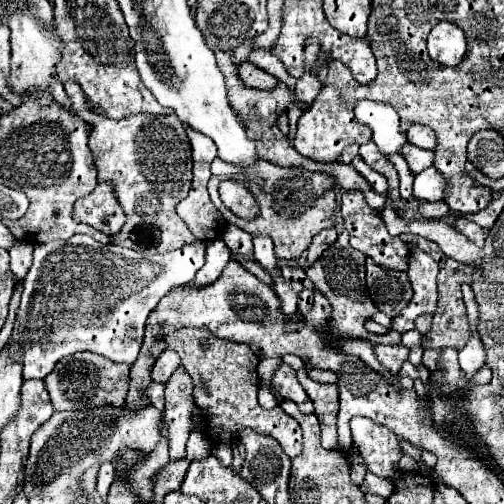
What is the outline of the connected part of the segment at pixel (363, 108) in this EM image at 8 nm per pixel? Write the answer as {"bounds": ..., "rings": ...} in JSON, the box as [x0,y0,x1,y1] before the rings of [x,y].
{"bounds":[354,101,406,155],"rings":[[[358,101],[354,107],[356,119],[372,129],[372,141],[384,155],[398,153],[406,143],[406,135],[398,129],[398,113],[384,103]]]}

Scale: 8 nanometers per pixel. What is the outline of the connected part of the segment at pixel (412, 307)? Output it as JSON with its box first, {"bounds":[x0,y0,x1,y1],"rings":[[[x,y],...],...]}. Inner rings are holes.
{"bounds":[390,249,438,333],"rings":[[[422,249],[412,251],[410,257],[410,269],[408,269],[408,277],[412,283],[412,299],[406,305],[406,309],[392,317],[390,329],[398,331],[398,333],[406,333],[416,329],[414,321],[420,315],[432,315],[436,309],[436,275],[438,275],[438,263],[424,253]]]}

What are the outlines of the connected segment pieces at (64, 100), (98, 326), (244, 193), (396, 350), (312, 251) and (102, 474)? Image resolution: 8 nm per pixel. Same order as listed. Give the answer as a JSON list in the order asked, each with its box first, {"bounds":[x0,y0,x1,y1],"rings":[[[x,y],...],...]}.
[{"bounds":[52,81,72,111],"rings":[[[54,81],[54,85],[52,85],[52,95],[54,95],[54,99],[56,99],[56,101],[60,101],[60,103],[62,103],[62,107],[64,107],[64,109],[70,109],[70,111],[72,111],[70,97],[66,95],[66,91],[64,91],[64,87],[62,87],[62,83],[60,83],[60,81]]]},{"bounds":[10,235,206,379],"rings":[[[74,235],[68,241],[50,241],[34,247],[34,263],[24,279],[22,301],[10,335],[10,357],[22,359],[24,379],[42,379],[54,371],[56,363],[78,351],[90,351],[116,363],[134,363],[144,339],[144,323],[158,301],[176,285],[186,285],[206,263],[206,243],[196,239],[182,249],[162,255],[148,255],[118,245],[102,245],[86,235]]]},{"bounds":[220,179,258,221],"rings":[[[234,179],[222,181],[220,199],[234,215],[238,215],[246,221],[258,217],[258,203],[256,203],[254,195],[250,193],[250,189],[246,187],[246,183],[242,183],[242,181],[234,181]]]},{"bounds":[374,345,408,375],"rings":[[[376,345],[374,347],[380,363],[392,373],[398,375],[402,369],[402,363],[408,359],[408,347],[404,345],[394,345],[394,347],[386,347],[386,345]]]},{"bounds":[308,229,336,263],"rings":[[[324,229],[318,235],[314,235],[310,247],[308,247],[308,263],[314,263],[334,241],[336,241],[336,229]]]},{"bounds":[98,463,114,499],"rings":[[[102,463],[98,471],[98,493],[102,499],[106,499],[110,485],[114,481],[114,465],[112,463]]]}]

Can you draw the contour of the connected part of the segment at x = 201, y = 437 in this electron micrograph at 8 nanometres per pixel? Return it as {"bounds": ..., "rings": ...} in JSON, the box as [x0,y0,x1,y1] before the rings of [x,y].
{"bounds":[186,431,210,461],"rings":[[[192,431],[190,433],[190,439],[188,439],[188,447],[186,447],[186,451],[188,451],[188,461],[192,461],[192,459],[196,459],[196,455],[198,455],[198,459],[202,457],[208,457],[208,453],[210,453],[210,441],[206,439],[206,435],[204,433],[200,433],[200,431]]]}

